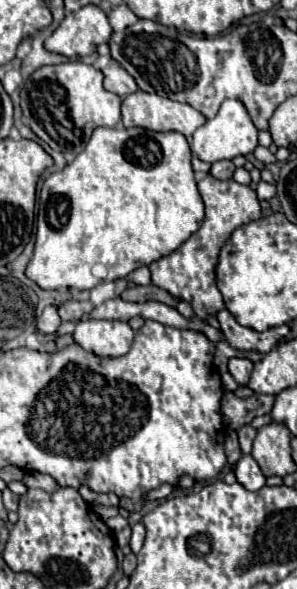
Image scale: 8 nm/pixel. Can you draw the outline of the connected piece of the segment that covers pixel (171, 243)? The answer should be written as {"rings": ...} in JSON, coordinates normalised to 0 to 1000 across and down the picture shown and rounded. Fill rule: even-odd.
{"rings":[[[407,214],[327,217],[253,275],[158,299],[138,316],[118,424],[84,465],[145,492],[313,492],[347,479],[428,472],[448,458],[576,431],[677,377],[684,340],[663,326],[643,255],[616,228]],[[320,462],[360,462],[360,469],[340,472]]]}

